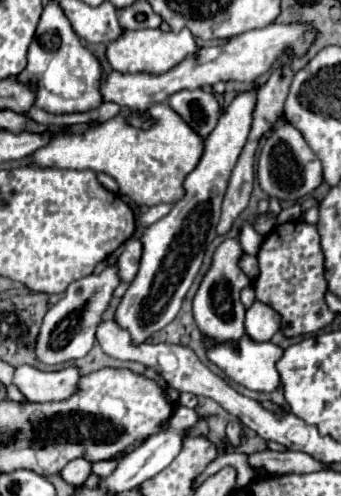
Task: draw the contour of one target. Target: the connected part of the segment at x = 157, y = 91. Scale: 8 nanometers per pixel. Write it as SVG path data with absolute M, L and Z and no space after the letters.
M270 24L266 28L250 30L246 34L240 34L236 38L230 38L226 46L212 46L212 48L198 48L194 54L188 54L182 62L178 62L174 68L170 68L164 74L122 74L122 72L110 72L102 76L100 82L100 94L102 102L114 102L120 108L130 108L130 110L146 110L148 106L160 104L168 100L174 92L180 90L194 90L202 86L212 86L220 80L238 80L238 82L256 82L258 76L270 70L274 60L286 50L292 48L296 56L304 54L316 32L306 26L306 24Z

